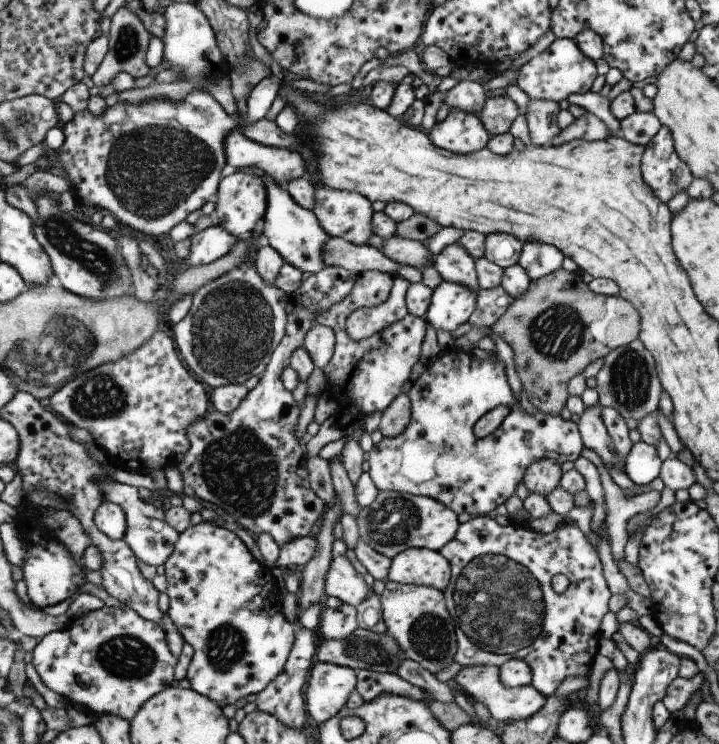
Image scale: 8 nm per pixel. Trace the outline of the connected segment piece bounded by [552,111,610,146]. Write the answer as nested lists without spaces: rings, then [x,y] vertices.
[[[587,111],[580,118],[575,118],[574,122],[568,128],[562,130],[554,138],[552,145],[560,146],[560,144],[570,142],[570,140],[596,141],[607,139],[609,136],[610,132],[606,124],[597,116]]]

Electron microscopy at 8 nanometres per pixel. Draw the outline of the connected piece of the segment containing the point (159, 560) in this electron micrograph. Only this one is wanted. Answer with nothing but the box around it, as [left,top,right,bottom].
[100,478,179,566]

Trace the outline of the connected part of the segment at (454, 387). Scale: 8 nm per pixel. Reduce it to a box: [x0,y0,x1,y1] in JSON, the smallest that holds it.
[369,346,583,517]

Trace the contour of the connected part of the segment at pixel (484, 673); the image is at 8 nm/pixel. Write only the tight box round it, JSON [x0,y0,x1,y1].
[452,666,547,727]

